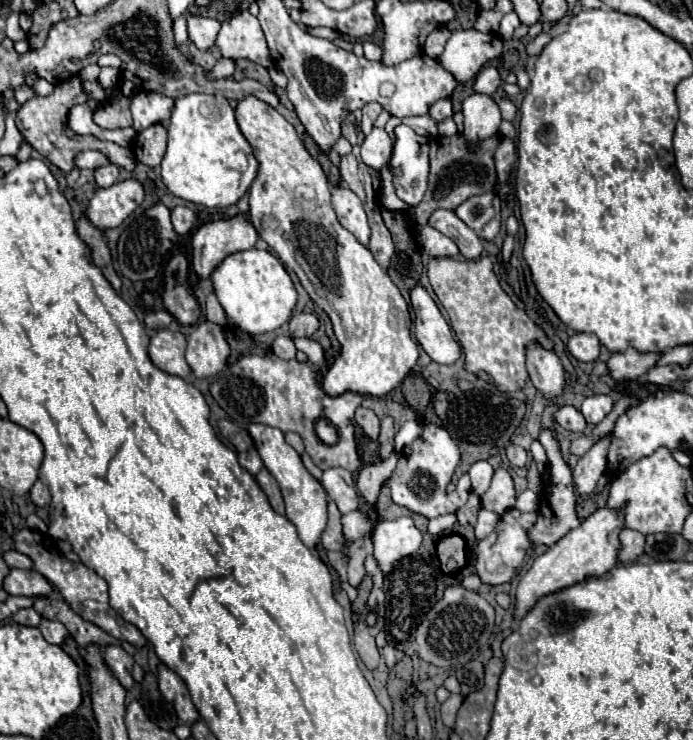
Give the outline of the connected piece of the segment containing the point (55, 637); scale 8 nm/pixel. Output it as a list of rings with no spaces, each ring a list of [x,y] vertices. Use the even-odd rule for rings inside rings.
[[[42,619],[40,623],[40,631],[44,635],[44,639],[52,645],[62,645],[64,637],[68,635],[66,627],[60,623],[60,621],[48,621],[48,619]]]

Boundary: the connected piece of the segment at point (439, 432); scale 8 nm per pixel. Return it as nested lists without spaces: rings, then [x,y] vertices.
[[[426,423],[422,435],[400,453],[398,467],[392,473],[392,477],[386,481],[392,491],[392,501],[428,519],[446,513],[456,513],[462,503],[454,503],[450,499],[452,495],[446,493],[446,485],[450,483],[458,461],[460,461],[460,451],[458,445],[450,439],[450,433],[444,427]]]

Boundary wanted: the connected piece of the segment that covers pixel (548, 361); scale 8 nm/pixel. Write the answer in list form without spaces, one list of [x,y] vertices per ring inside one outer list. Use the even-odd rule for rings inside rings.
[[[530,343],[526,355],[526,367],[530,381],[534,387],[546,397],[546,399],[556,399],[558,395],[564,393],[566,385],[566,371],[562,367],[562,361],[554,351],[546,351],[536,343]]]

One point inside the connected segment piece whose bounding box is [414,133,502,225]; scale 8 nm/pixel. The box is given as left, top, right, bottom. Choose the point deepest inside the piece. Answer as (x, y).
(456, 172)

